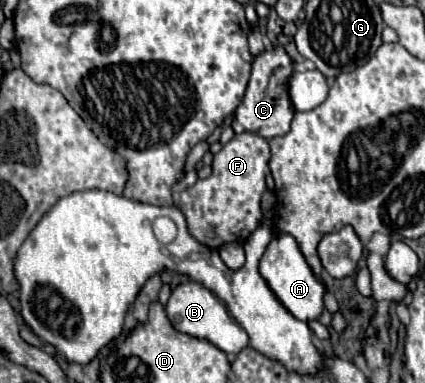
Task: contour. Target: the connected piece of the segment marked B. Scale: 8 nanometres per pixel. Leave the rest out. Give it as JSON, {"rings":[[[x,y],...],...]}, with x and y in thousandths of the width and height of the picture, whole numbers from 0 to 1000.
{"rings":[[[440,734],[440,739],[416,744],[398,775],[388,812],[416,864],[468,880],[468,885],[487,885],[492,896],[501,896],[529,922],[558,927],[586,901],[586,875],[576,869],[576,859],[562,843],[553,843],[553,833],[534,817],[529,796],[464,734]]]}

